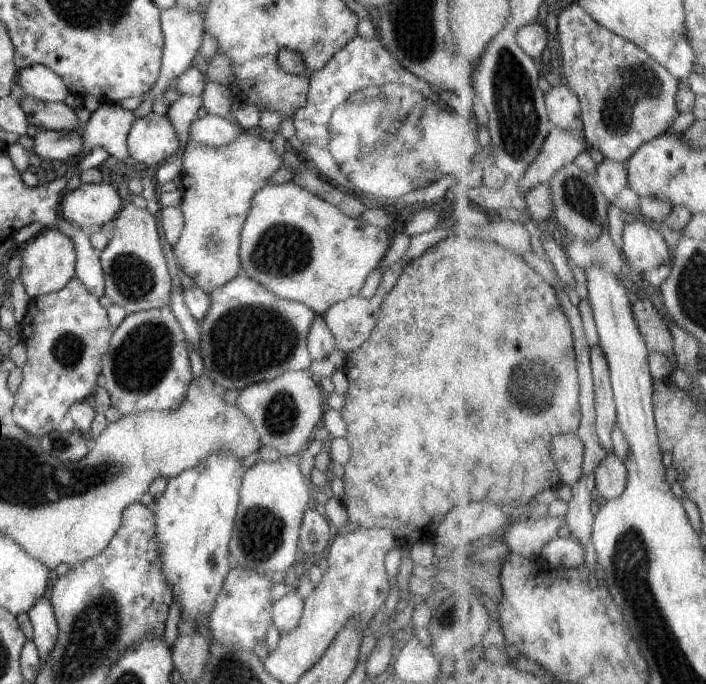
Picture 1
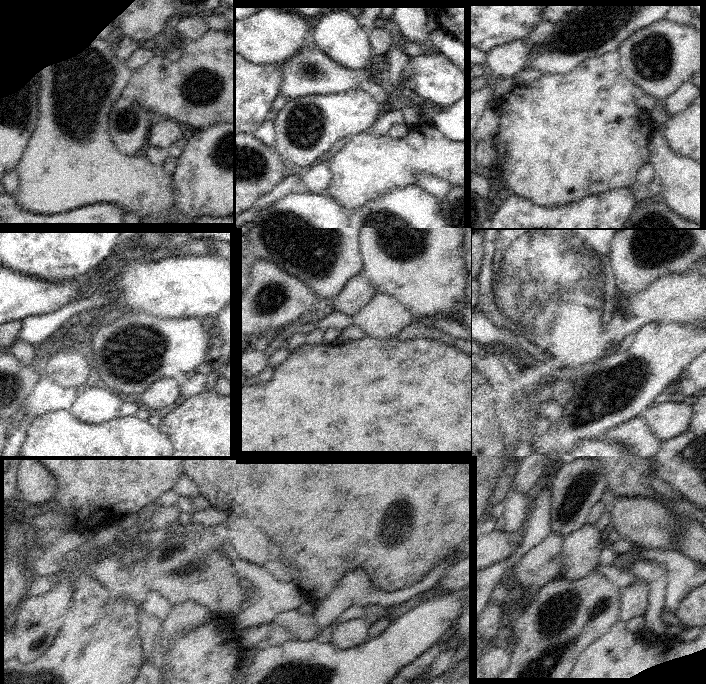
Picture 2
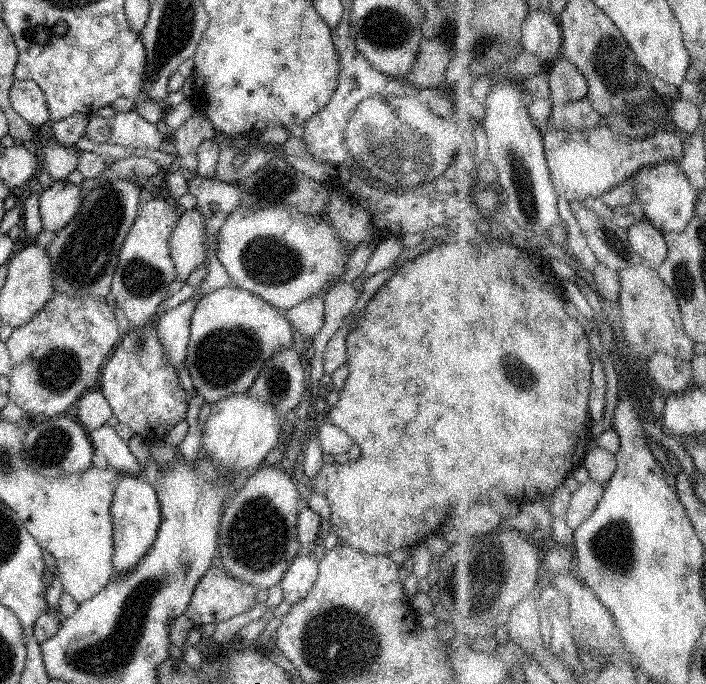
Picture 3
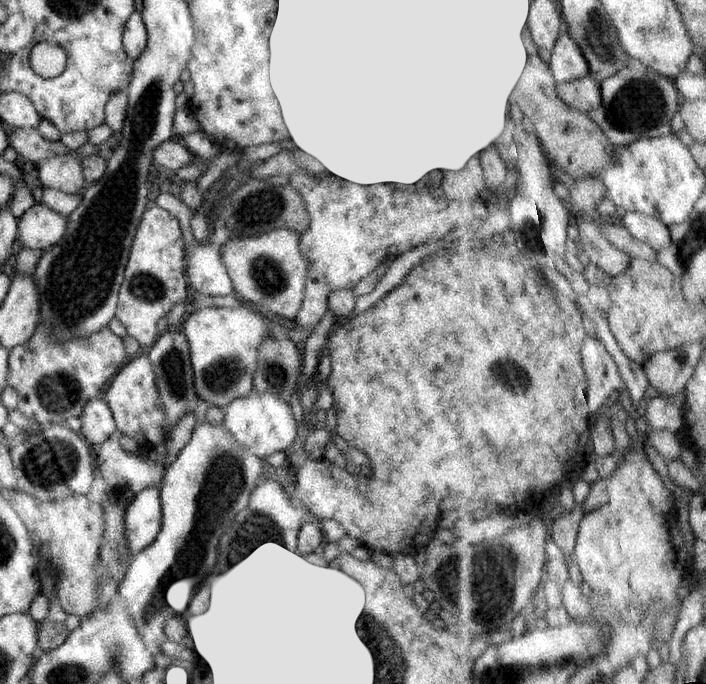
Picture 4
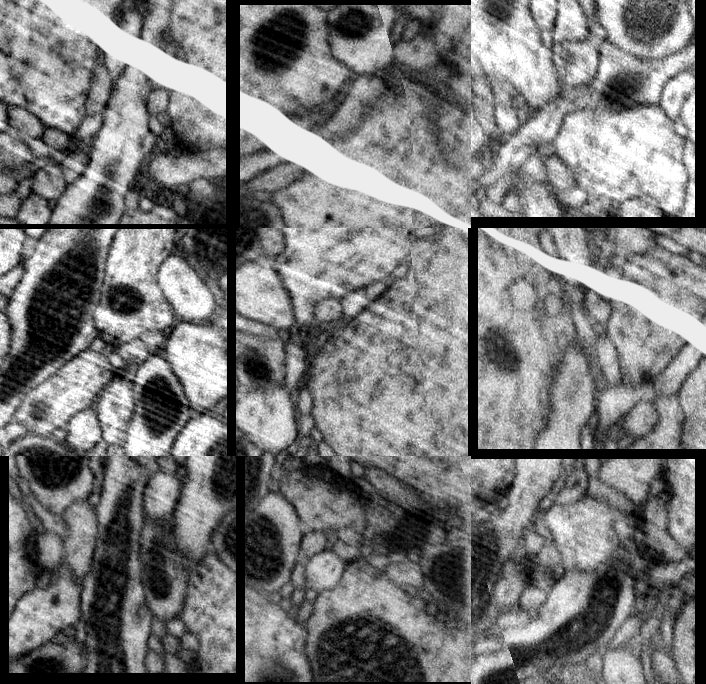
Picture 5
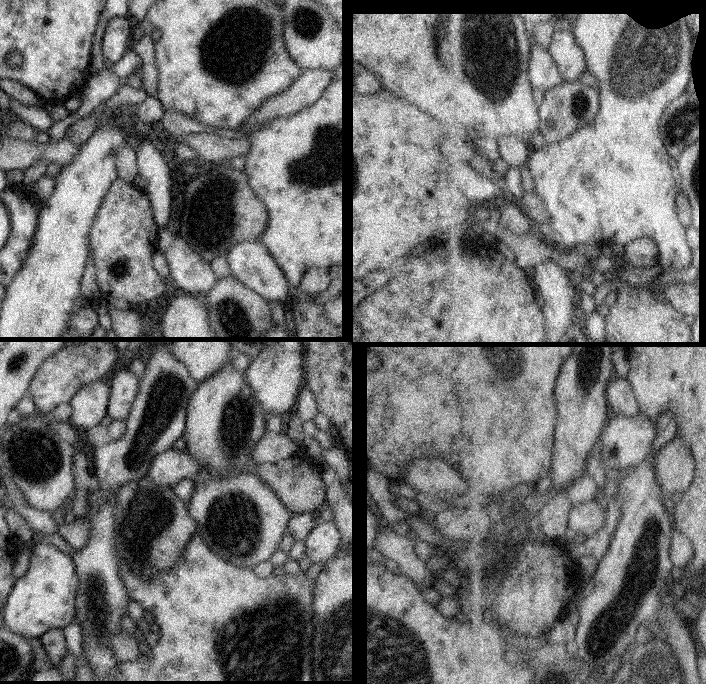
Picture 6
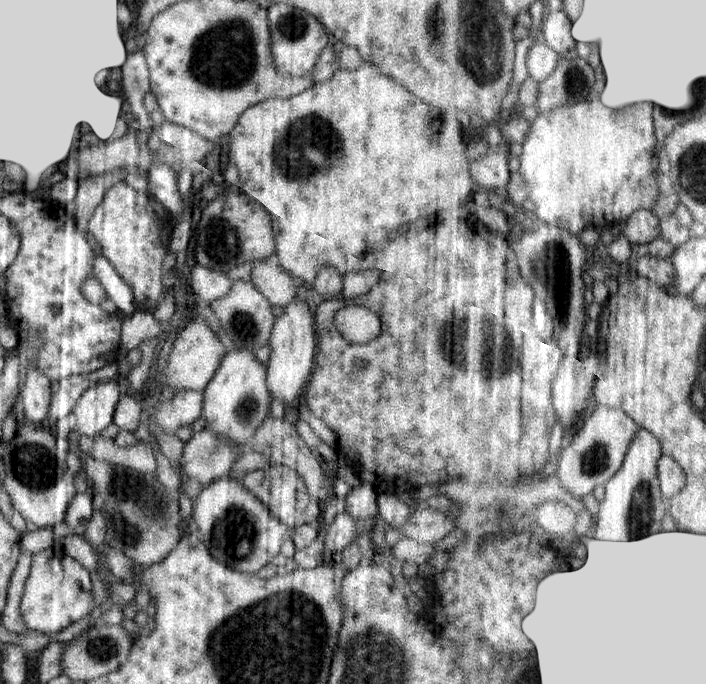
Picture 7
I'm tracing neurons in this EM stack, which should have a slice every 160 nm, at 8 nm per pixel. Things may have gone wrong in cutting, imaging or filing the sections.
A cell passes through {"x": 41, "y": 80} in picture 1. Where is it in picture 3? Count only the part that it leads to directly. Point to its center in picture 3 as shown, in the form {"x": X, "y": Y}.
{"x": 25, "y": 98}

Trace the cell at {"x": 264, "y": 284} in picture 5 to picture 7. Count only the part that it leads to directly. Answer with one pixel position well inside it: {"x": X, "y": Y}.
{"x": 279, "y": 288}

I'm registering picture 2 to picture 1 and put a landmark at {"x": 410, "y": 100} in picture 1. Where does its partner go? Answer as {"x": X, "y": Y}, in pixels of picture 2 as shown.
{"x": 595, "y": 283}

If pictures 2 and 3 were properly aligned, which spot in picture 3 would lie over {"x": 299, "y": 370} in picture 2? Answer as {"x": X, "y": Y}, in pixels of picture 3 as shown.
{"x": 355, "y": 411}

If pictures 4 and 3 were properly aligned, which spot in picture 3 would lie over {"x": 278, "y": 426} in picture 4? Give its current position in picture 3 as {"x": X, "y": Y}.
{"x": 276, "y": 415}

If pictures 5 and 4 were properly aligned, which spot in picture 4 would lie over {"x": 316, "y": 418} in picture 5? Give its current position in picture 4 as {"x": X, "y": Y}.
{"x": 324, "y": 409}

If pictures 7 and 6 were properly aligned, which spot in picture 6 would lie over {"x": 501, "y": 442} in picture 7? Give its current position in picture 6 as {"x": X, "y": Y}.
{"x": 504, "y": 440}

